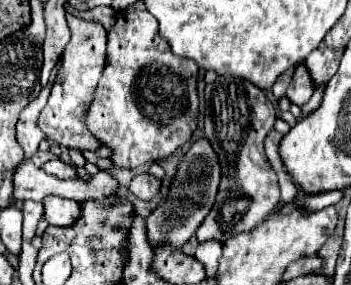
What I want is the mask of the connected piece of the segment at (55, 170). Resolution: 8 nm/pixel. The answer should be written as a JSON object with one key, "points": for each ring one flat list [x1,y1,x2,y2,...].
{"points":[[50,160,44,164,44,170,56,178,62,178,62,180,76,180,78,178,78,172,72,164,66,164,62,160]]}

